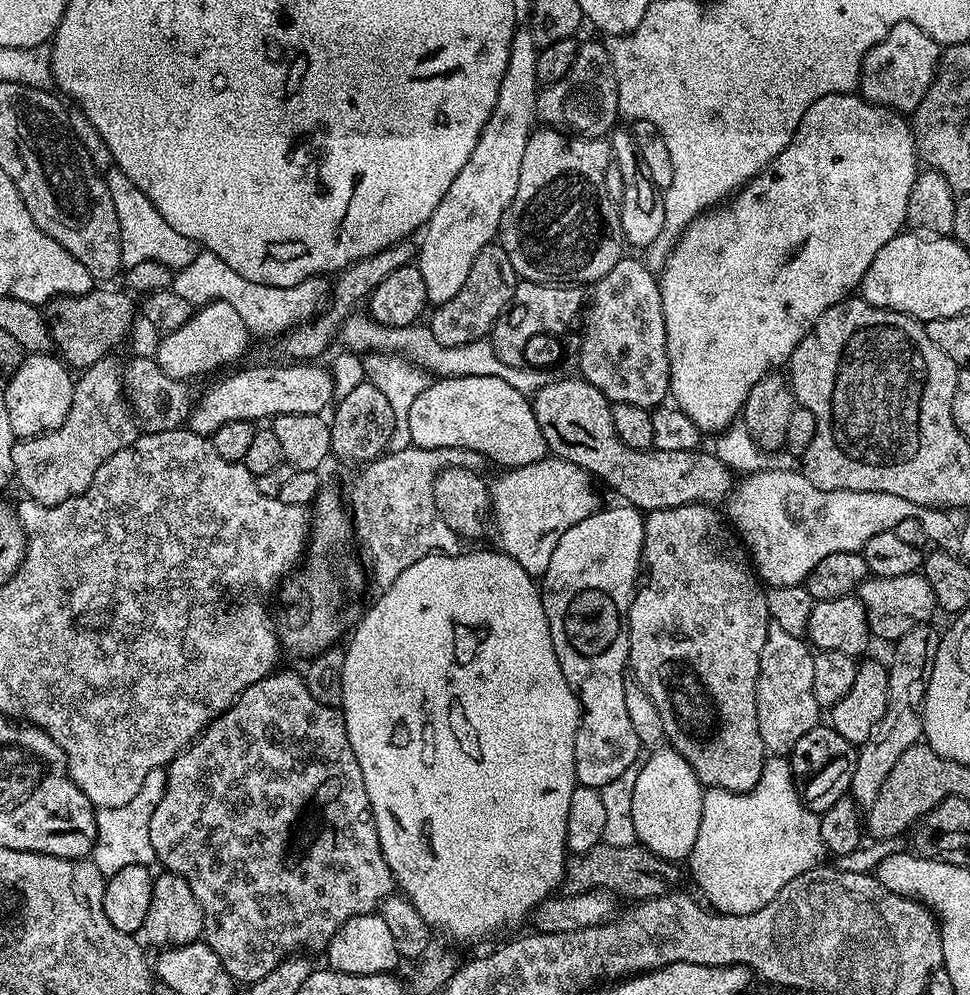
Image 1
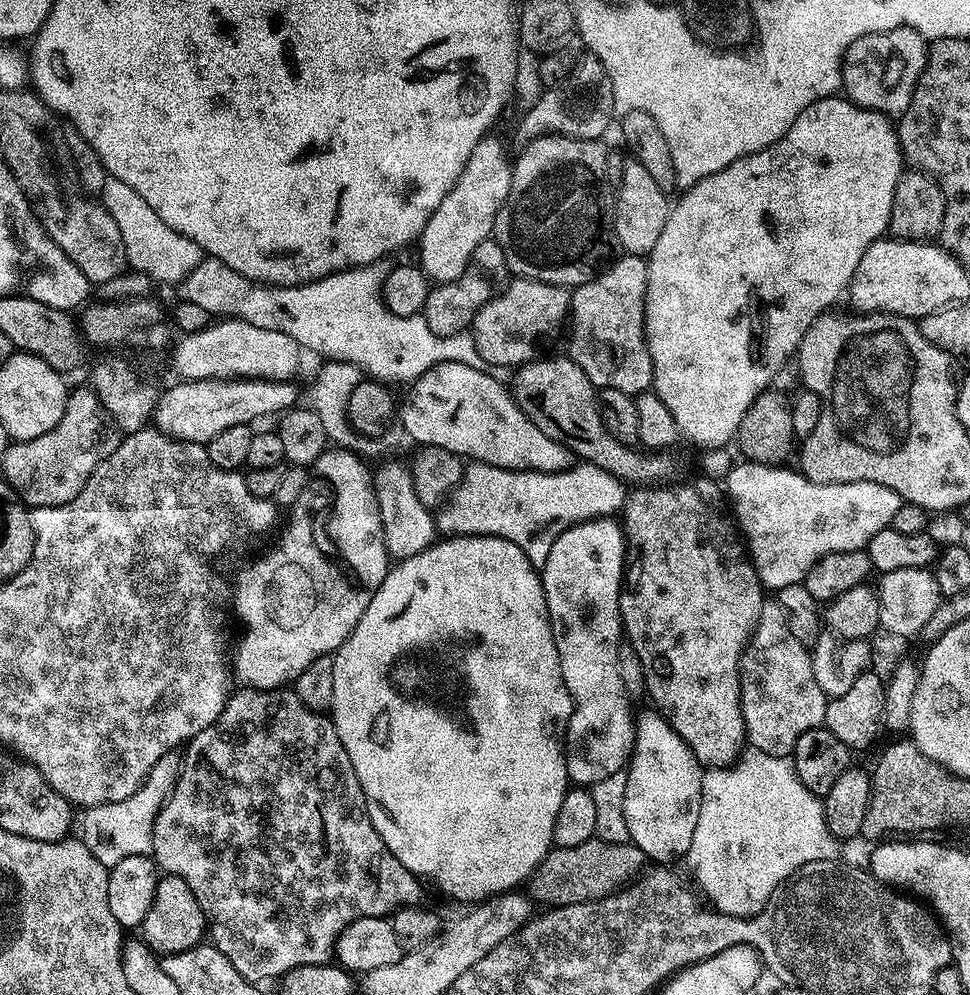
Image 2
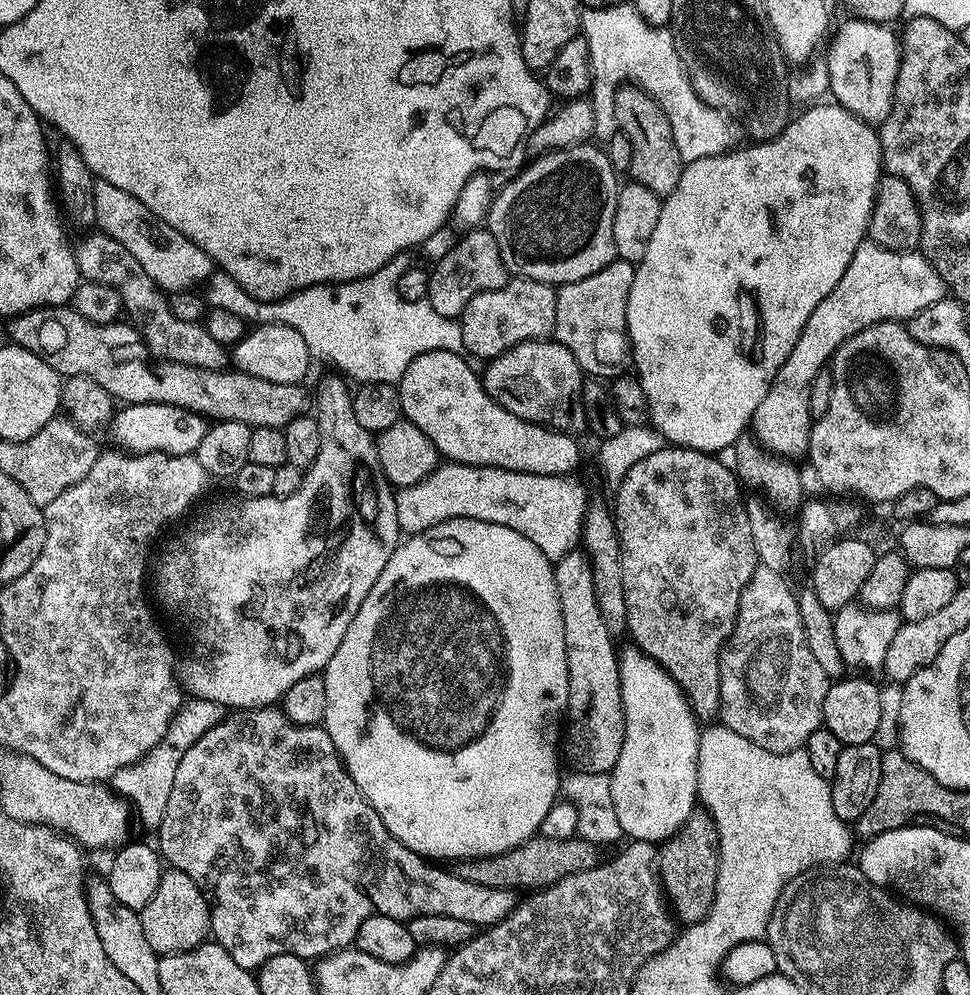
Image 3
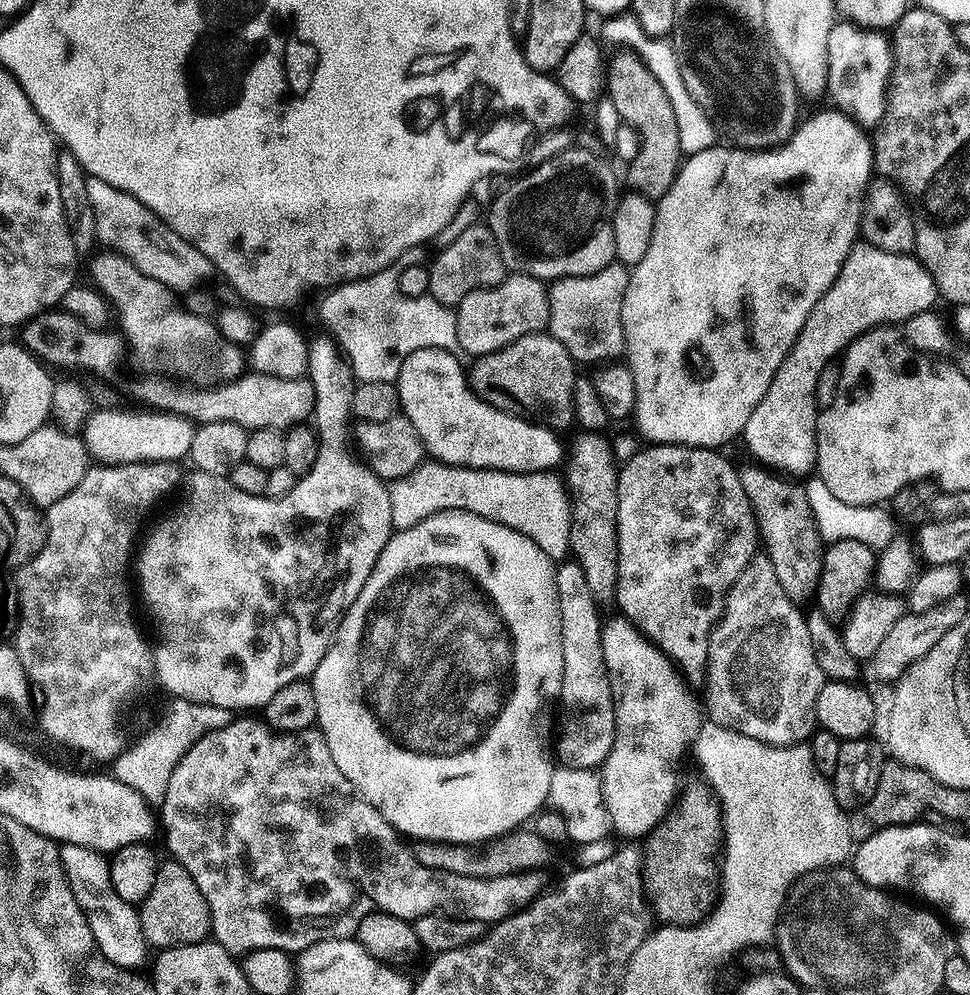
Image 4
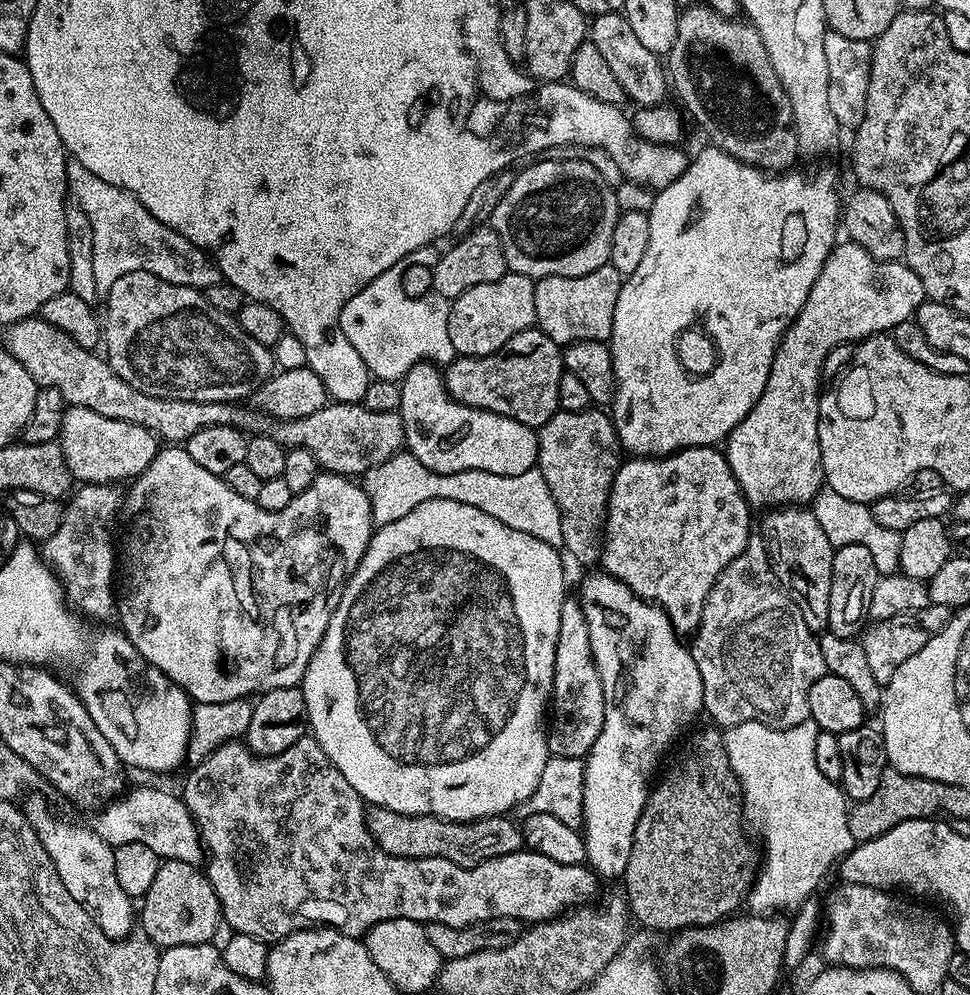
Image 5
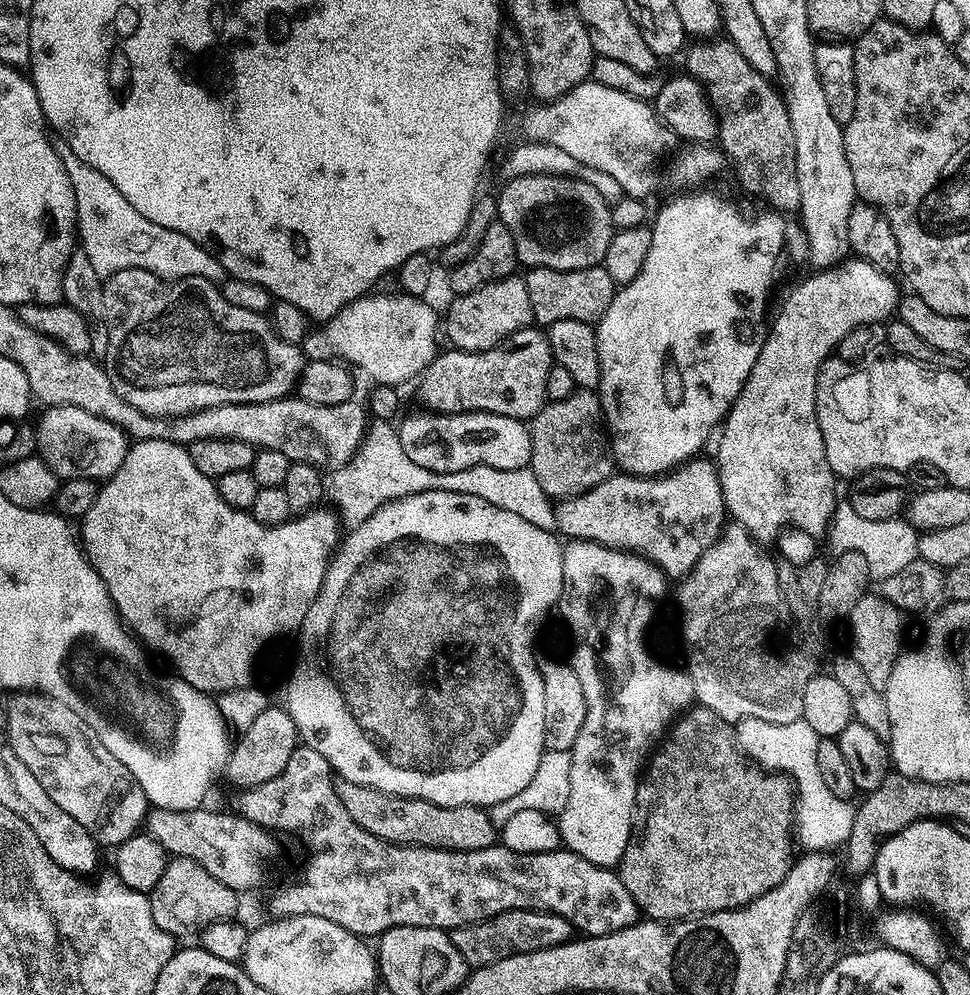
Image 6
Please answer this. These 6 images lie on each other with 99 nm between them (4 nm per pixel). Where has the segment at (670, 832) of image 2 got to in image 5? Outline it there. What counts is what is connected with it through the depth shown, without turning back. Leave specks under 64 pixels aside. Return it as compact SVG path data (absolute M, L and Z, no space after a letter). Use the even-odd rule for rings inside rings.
M597 570L581 582L578 602L588 602L584 612L590 612L590 620L596 628L604 628L606 622L608 626L614 626L608 636L606 632L598 638L590 636L590 650L602 654L598 656L604 660L602 670L598 670L602 672L601 680L616 684L618 690L626 690L618 692L624 700L612 718L604 716L602 730L584 760L582 835L588 851L586 860L597 877L612 880L615 876L616 879L623 877L626 862L630 862L634 830L648 801L652 771L661 767L664 751L679 738L680 731L696 715L704 712L704 691L696 659L685 645L684 648L680 645L681 637L664 611L635 596L630 586L603 570ZM648 640L652 640L654 650ZM628 646L630 650L626 650ZM618 652L624 664L626 652L640 652L644 662L642 666L634 666L634 672L628 672L630 676L620 676L620 662L604 658L606 654L610 656Z

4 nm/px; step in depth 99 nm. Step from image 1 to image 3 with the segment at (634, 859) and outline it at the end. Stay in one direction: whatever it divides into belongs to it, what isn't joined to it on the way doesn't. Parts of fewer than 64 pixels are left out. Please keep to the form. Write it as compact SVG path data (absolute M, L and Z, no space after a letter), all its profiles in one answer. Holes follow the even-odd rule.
M539 834L504 852L501 856L492 856L467 865L466 879L475 884L490 886L491 888L528 888L527 890L543 890L557 884L567 876L574 876L579 872L589 872L601 863L601 849L595 844L579 838L559 840L546 838Z

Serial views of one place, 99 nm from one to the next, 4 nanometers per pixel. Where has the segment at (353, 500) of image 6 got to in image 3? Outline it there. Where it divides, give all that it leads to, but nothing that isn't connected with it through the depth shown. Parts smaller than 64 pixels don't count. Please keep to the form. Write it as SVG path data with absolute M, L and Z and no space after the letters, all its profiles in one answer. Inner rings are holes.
M441 463L431 475L395 493L401 533L425 532L447 520L474 519L510 526L522 538L530 538L553 562L581 543L584 520L590 511L588 492L575 475L543 476L477 464Z

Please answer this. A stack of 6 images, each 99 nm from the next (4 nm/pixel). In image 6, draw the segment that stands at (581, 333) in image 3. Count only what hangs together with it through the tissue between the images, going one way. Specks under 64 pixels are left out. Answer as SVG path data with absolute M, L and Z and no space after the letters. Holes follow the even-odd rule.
M603 266L586 270L550 270L529 268L523 273L526 290L530 294L532 318L537 325L551 326L563 320L577 320L595 325L610 310L610 302L616 296L616 285Z

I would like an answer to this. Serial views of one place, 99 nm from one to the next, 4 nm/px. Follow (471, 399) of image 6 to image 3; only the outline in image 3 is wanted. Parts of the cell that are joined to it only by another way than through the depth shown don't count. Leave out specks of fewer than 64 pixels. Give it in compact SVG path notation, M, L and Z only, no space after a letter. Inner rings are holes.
M555 339L527 340L487 361L485 368L488 369L482 372L484 389L494 402L509 408L518 418L572 434L572 424L576 424L582 404L576 404L576 392L572 392L572 372L568 372L568 368L552 368L552 364L572 364L572 359L574 354ZM524 388L528 388L528 392L524 392ZM560 388L568 388L568 392L560 392ZM524 408L528 408L528 412L524 412Z

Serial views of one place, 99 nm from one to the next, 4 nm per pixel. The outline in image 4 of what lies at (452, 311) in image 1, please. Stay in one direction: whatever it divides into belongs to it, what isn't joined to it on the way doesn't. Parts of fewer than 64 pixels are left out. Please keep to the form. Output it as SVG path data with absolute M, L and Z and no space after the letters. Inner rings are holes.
M487 223L472 224L464 228L436 257L427 265L430 274L428 295L440 304L455 306L479 288L493 288L504 281L506 269L504 259L498 250L498 242Z

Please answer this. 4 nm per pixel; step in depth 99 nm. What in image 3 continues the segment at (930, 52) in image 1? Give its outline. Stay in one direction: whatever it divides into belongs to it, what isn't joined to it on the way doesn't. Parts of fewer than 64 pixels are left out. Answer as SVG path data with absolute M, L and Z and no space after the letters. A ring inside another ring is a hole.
M851 19L837 30L828 48L828 92L841 108L868 124L879 126L890 118L890 110L894 106L902 44L888 24Z

